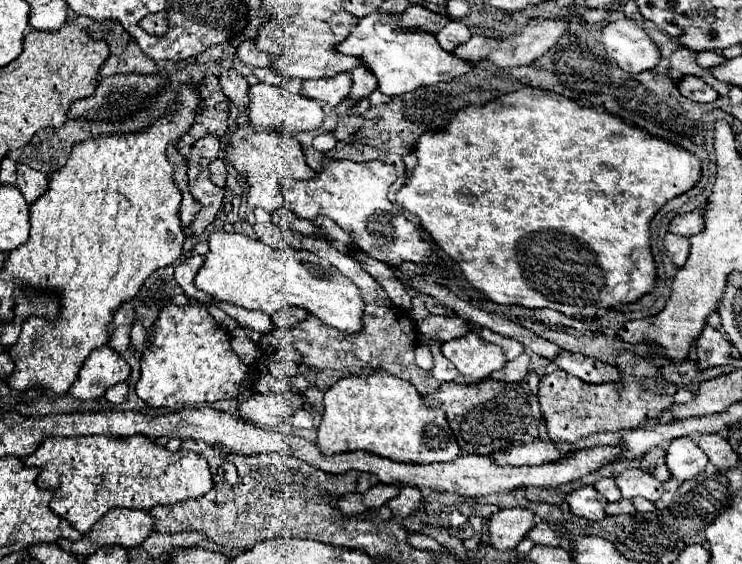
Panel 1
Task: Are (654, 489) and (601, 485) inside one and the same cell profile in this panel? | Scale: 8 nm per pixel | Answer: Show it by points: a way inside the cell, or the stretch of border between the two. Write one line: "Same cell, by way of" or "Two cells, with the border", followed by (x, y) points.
Two cells, with the border (614, 478), (617, 487), (619, 487), (619, 489), (621, 490), (622, 498)

